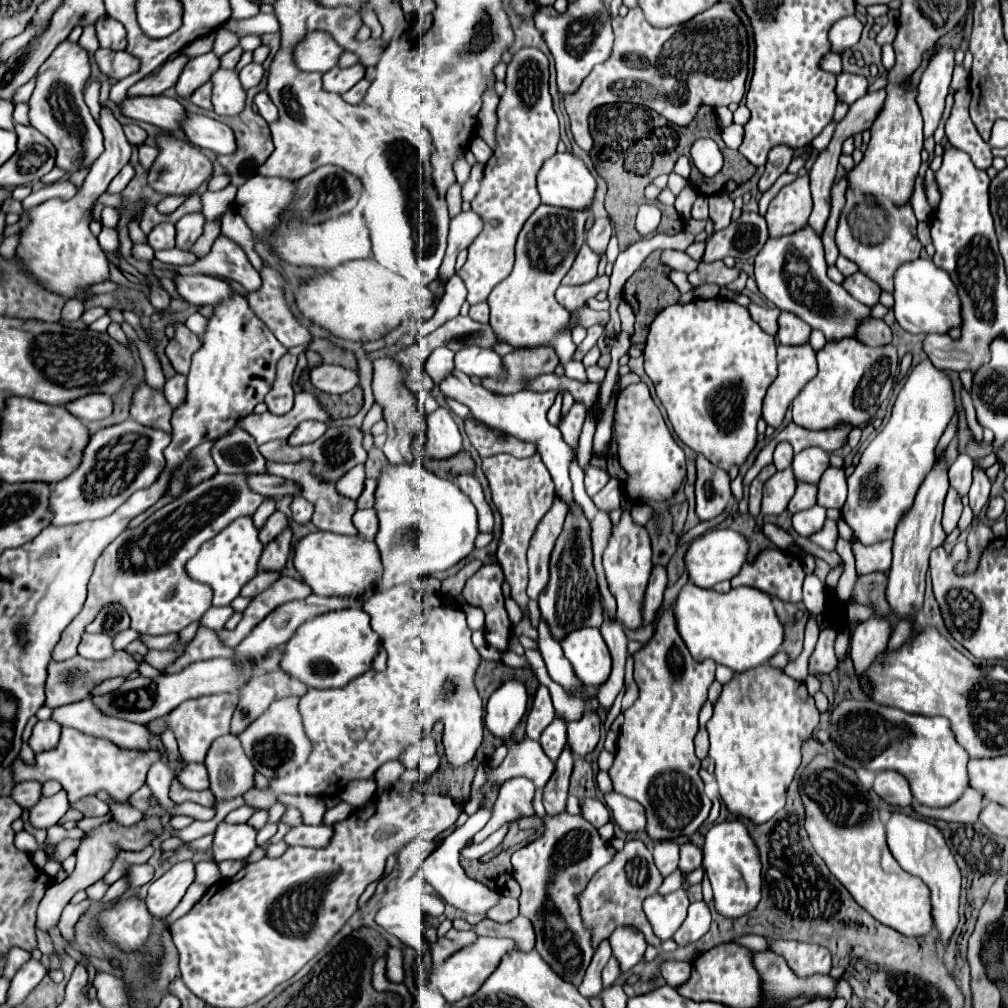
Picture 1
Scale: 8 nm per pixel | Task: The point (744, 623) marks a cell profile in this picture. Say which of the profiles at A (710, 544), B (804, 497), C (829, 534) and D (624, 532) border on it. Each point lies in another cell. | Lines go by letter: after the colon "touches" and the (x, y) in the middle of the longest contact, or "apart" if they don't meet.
A: touches (699, 586)
B: apart
C: apart
D: apart

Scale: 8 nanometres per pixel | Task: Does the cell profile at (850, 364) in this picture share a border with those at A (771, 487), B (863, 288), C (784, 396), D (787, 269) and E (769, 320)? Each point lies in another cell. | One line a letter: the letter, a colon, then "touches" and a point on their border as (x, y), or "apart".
A: apart
B: apart
C: touches (807, 382)
D: touches (842, 338)
E: apart

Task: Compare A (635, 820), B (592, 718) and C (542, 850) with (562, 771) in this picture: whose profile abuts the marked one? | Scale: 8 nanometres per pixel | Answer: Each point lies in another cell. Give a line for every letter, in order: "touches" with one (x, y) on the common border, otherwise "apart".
A: apart
B: touches (571, 750)
C: touches (556, 813)

